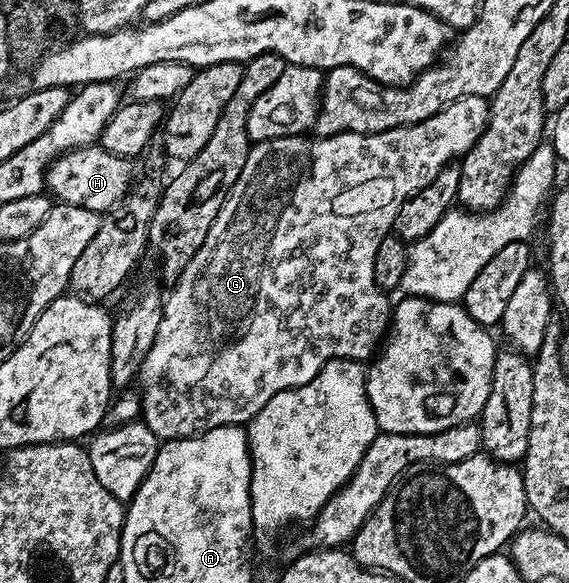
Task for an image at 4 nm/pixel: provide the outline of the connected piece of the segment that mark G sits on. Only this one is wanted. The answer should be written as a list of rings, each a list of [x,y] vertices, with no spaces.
[[[469,95],[468,97],[457,99],[453,103],[449,103],[449,107],[437,111],[437,115],[433,115],[421,123],[393,127],[389,131],[381,131],[380,133],[335,133],[332,137],[300,135],[297,137],[282,137],[281,139],[273,139],[272,141],[254,142],[249,151],[249,155],[245,159],[245,167],[241,171],[237,183],[233,183],[231,194],[225,199],[221,211],[217,211],[217,219],[213,219],[213,227],[209,227],[209,235],[205,235],[205,243],[201,243],[201,247],[189,258],[187,265],[180,271],[179,276],[174,278],[172,285],[175,286],[172,287],[171,293],[169,289],[163,302],[161,327],[157,331],[157,339],[153,339],[153,347],[149,347],[149,355],[145,355],[145,363],[141,363],[141,371],[137,378],[137,389],[141,394],[141,420],[144,425],[149,427],[149,431],[153,431],[153,435],[163,441],[176,441],[179,437],[197,437],[199,434],[209,431],[213,427],[225,427],[226,425],[246,426],[255,418],[257,411],[261,411],[261,407],[265,407],[265,403],[269,403],[269,399],[273,399],[273,395],[277,395],[286,389],[296,389],[299,385],[309,383],[309,379],[313,379],[313,375],[317,375],[317,371],[321,371],[321,367],[325,363],[329,363],[333,359],[349,359],[350,361],[366,362],[368,358],[376,352],[380,342],[384,340],[385,334],[389,329],[389,322],[393,316],[392,302],[387,302],[388,294],[384,292],[384,290],[379,289],[373,279],[373,258],[377,255],[377,246],[381,244],[381,239],[385,239],[392,232],[395,220],[397,219],[397,211],[401,211],[403,204],[405,204],[414,193],[421,191],[429,183],[433,183],[433,179],[437,179],[440,171],[447,165],[452,164],[456,159],[463,158],[463,156],[475,146],[477,139],[481,139],[481,135],[487,126],[488,110],[488,98]]]

